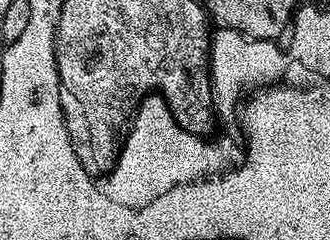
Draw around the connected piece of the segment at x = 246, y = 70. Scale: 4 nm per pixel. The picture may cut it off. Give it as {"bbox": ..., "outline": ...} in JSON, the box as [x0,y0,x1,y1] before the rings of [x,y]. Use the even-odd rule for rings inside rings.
{"bbox":[210,27,288,120],"outline":[[[229,27],[214,30],[210,40],[210,81],[213,87],[213,104],[217,113],[224,113],[226,120],[232,120],[233,105],[243,97],[249,85],[264,84],[265,81],[280,81],[286,76],[288,52],[283,51],[276,40],[252,39]]]}

